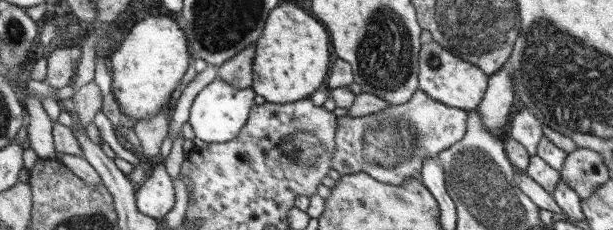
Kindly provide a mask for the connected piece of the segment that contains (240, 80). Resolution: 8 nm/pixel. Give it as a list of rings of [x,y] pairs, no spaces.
[[[256,42],[240,50],[235,56],[218,66],[218,76],[225,83],[246,89],[253,84],[253,57],[256,53]]]

